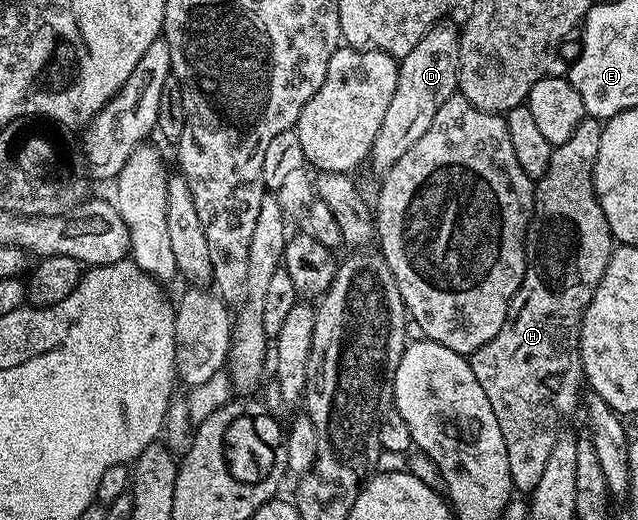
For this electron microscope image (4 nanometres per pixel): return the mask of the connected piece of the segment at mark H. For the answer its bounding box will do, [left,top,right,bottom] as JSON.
[468,116,615,491]

